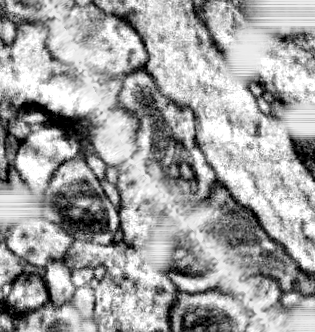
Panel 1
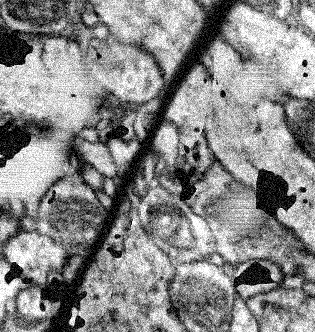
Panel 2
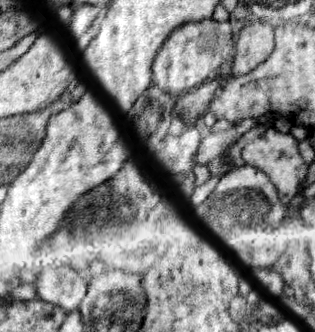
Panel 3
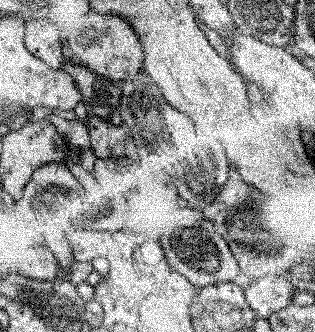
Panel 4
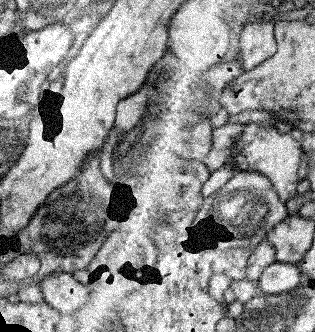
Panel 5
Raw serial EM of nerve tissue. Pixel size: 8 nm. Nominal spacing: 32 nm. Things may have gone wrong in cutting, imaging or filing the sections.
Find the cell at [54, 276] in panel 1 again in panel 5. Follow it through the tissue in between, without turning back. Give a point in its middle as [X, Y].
[262, 255]

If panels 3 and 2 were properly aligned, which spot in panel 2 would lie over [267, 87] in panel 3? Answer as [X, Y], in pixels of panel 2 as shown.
[47, 99]

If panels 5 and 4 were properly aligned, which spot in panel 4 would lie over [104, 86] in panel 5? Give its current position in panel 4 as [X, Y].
[205, 102]

